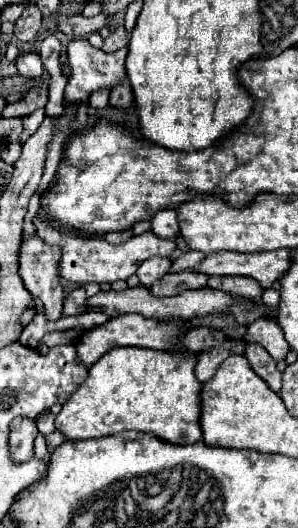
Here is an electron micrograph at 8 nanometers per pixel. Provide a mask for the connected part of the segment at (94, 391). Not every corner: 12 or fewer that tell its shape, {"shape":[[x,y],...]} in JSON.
{"shape":[[112,348],[56,416],[68,440],[202,440],[196,352]]}

